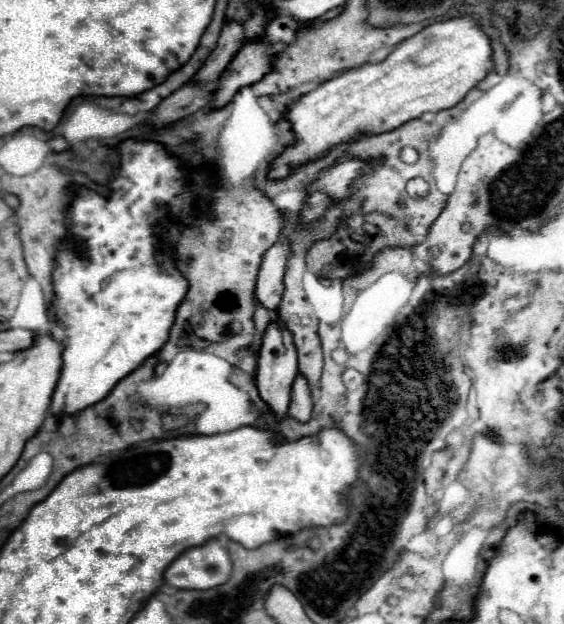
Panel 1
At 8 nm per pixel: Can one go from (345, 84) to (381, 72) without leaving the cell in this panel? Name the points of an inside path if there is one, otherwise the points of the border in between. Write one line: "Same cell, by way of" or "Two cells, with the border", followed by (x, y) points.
Same cell, by way of (347, 81)

